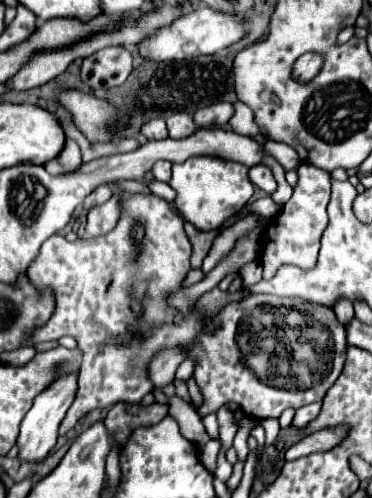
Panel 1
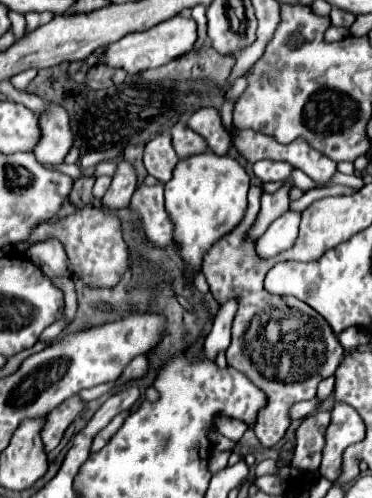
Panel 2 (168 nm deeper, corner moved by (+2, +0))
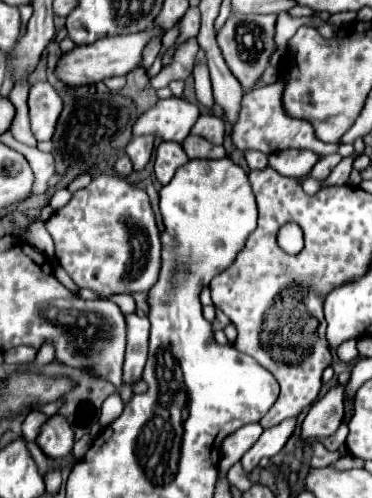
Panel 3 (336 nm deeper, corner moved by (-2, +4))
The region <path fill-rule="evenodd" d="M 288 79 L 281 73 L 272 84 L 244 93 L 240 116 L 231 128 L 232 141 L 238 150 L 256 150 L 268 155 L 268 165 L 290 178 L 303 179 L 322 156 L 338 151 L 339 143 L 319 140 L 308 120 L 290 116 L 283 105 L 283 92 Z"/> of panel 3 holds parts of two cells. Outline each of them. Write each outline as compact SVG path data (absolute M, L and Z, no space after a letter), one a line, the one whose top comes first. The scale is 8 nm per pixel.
M281 73L272 84L255 88L244 93L240 116L231 128L232 141L238 150L256 150L265 155L287 149L305 149L327 156L338 151L339 143L327 143L319 140L313 125L308 120L290 116L283 105L283 92L288 79Z
M287 149L268 155L268 165L290 178L303 179L322 156L305 149Z

